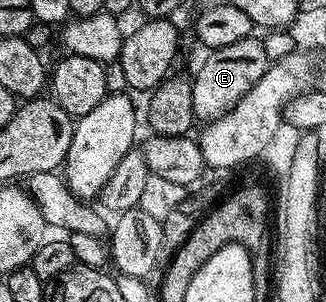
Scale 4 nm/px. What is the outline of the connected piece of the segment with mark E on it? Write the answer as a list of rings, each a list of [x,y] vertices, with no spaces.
[[[253,35],[246,39],[238,39],[238,43],[229,43],[227,47],[211,50],[208,58],[200,65],[196,78],[191,78],[193,91],[193,111],[197,118],[215,119],[228,113],[240,102],[242,95],[256,86],[268,72],[270,62],[266,55],[266,47],[259,36]]]

